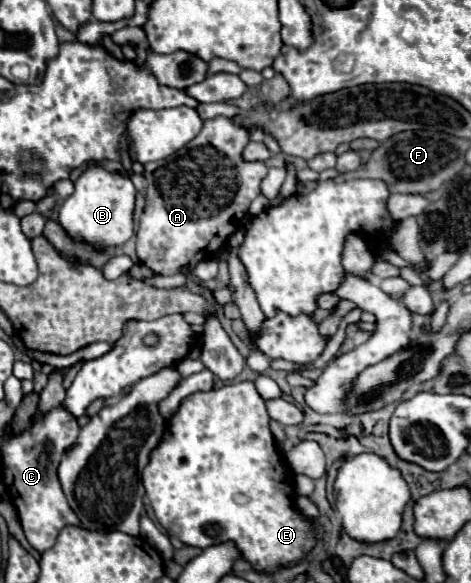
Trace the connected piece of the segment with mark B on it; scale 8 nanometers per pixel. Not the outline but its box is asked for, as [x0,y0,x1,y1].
[58,165,136,251]

